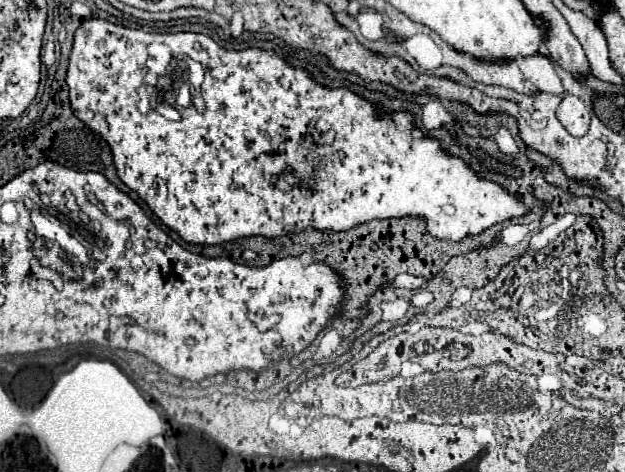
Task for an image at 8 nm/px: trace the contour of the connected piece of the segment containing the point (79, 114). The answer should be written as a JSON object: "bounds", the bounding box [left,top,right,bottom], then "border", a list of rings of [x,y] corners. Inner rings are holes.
{"bounds":[67,19,529,245],"border":[[[87,19],[75,31],[67,85],[75,117],[109,143],[119,179],[135,191],[169,229],[191,245],[219,245],[253,235],[281,237],[309,227],[319,231],[349,231],[373,219],[395,217],[421,217],[427,223],[429,235],[443,241],[463,241],[465,237],[475,237],[493,225],[501,225],[529,213],[529,207],[519,197],[513,197],[499,183],[479,177],[461,157],[451,155],[439,139],[423,135],[409,111],[381,115],[375,103],[359,97],[347,87],[329,89],[319,85],[307,69],[289,65],[275,51],[255,47],[229,51],[201,33],[151,33],[113,25],[103,19]],[[188,44],[199,46],[195,51],[207,53],[209,57],[207,65],[211,71],[205,73],[201,93],[205,109],[181,109],[181,121],[167,121],[155,110],[159,104],[158,96],[151,94],[151,110],[147,114],[139,113],[137,90],[144,84],[145,63],[161,60],[161,55],[165,56],[162,60],[170,63],[173,52],[178,53],[173,47]],[[329,129],[337,133],[333,147],[315,147],[311,133]],[[295,147],[303,147],[305,153],[301,155]],[[339,151],[347,153],[345,161],[339,159]],[[275,165],[285,165],[289,173],[301,173],[303,177],[307,173],[309,183],[315,183],[317,191],[311,193],[301,187],[287,191],[287,181],[283,175],[275,175]]]}

